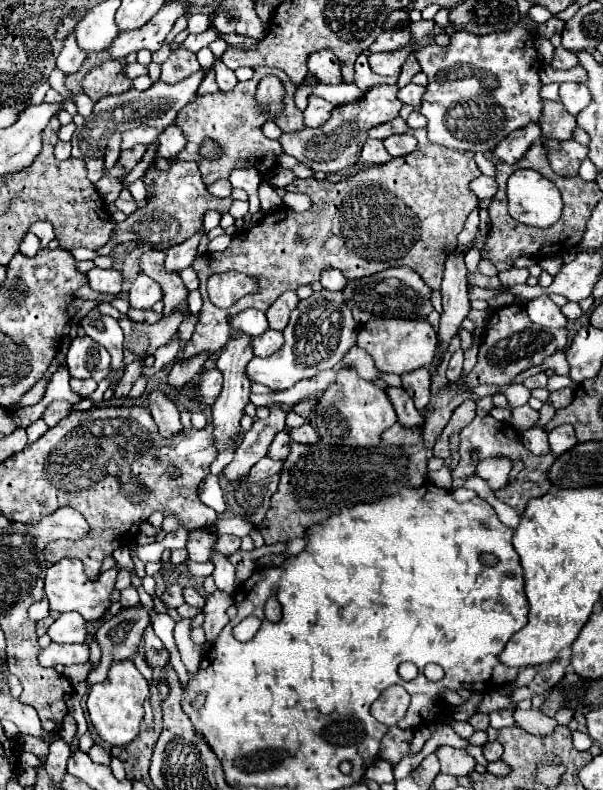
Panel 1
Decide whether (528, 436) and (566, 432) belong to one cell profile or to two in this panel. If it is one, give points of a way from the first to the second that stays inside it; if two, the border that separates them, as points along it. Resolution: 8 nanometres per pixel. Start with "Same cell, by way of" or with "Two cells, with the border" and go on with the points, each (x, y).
Two cells, with the border (548, 432), (548, 442), (549, 447), (551, 448), (551, 452)

